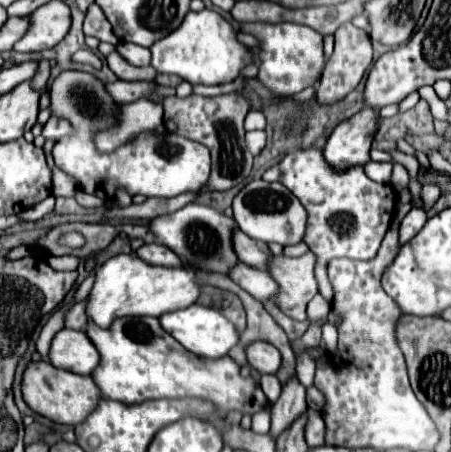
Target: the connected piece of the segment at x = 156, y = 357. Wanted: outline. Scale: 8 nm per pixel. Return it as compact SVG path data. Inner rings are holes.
M120 318L108 330L98 328L96 324L88 322L86 332L88 332L90 340L94 342L94 346L98 348L98 352L102 352L102 364L96 368L92 378L96 380L104 398L118 400L122 404L138 404L138 402L144 402L150 398L152 400L154 398L200 398L200 400L210 402L216 408L216 412L214 412L216 418L224 418L232 410L254 416L256 412L262 412L262 410L270 412L270 408L272 408L272 404L264 396L260 384L254 380L254 376L250 374L244 378L240 374L240 366L236 364L236 360L232 360L230 356L222 356L218 360L198 358L196 354L188 352L182 344L178 344L160 326L158 318Z

